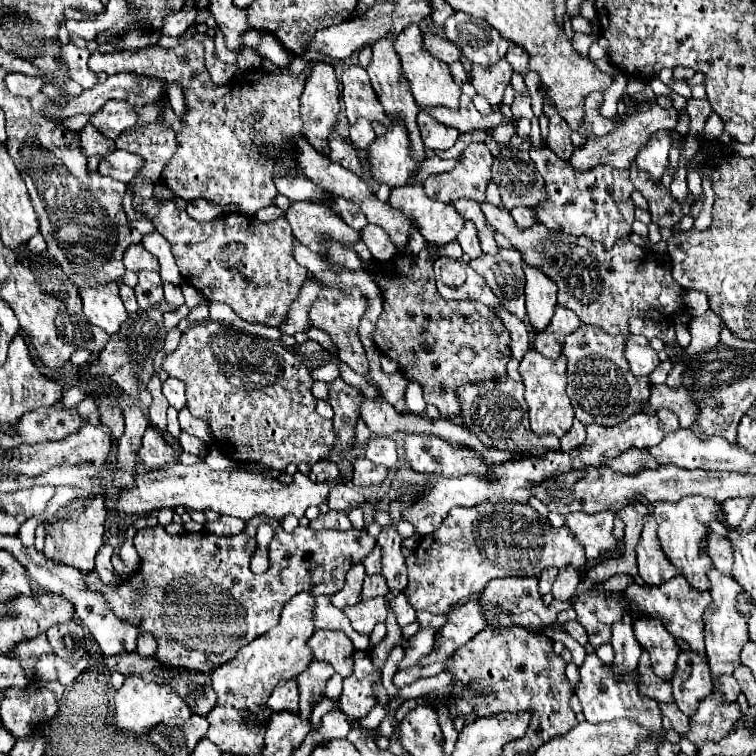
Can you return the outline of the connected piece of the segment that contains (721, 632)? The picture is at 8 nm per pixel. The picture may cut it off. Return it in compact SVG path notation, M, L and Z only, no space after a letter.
M715 567L707 571L707 577L711 581L711 597L713 597L713 605L703 615L703 621L707 627L707 635L705 635L707 659L709 659L713 677L731 675L733 669L741 665L739 653L741 653L743 645L749 643L749 631L747 631L749 615L743 615L737 609L737 595L739 595L739 591L743 593L743 587L739 587L739 583L735 583L735 579L731 575L723 575Z

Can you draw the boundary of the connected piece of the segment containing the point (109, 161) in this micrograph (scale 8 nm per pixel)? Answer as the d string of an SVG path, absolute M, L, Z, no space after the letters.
M115 149L109 155L105 155L105 159L101 161L99 173L109 175L109 177L113 177L117 181L123 181L127 185L137 177L141 167L143 167L143 157L141 155Z

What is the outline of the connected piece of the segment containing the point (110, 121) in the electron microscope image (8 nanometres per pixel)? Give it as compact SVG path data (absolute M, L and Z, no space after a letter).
M111 101L111 103L107 103L107 107L101 107L91 117L89 123L93 127L97 127L105 137L115 141L123 131L133 129L137 119L139 119L139 115L137 115L133 103L129 103L129 101Z

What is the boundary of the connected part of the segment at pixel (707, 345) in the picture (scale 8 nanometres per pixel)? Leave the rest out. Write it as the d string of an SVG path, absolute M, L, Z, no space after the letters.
M709 309L705 315L693 317L687 323L689 335L691 335L691 343L687 345L685 353L687 355L697 355L703 351L711 351L719 345L719 333L721 333L721 323L719 317Z

